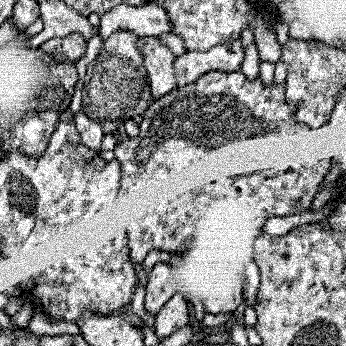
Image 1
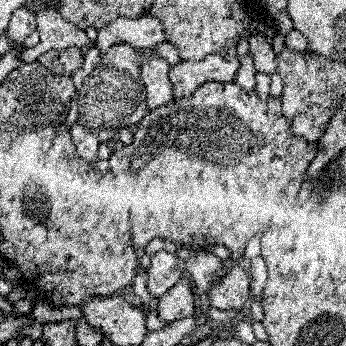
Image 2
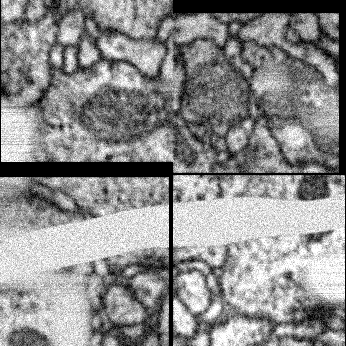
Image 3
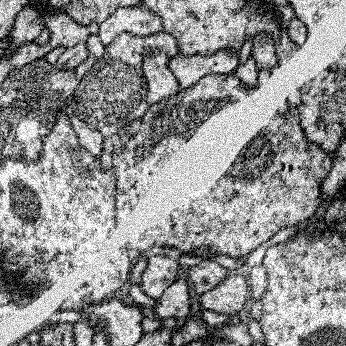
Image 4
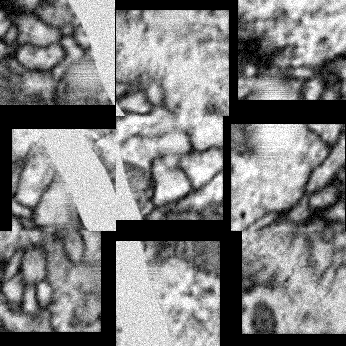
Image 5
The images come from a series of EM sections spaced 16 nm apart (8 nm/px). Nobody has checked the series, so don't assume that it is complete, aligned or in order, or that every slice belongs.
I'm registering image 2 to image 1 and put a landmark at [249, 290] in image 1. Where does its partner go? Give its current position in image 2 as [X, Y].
[256, 287]

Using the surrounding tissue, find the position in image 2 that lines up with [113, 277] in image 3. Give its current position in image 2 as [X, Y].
[239, 258]

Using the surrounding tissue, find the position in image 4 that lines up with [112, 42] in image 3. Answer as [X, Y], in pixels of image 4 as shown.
[225, 59]

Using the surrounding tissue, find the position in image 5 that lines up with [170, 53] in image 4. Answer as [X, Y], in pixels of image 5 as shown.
[182, 152]

